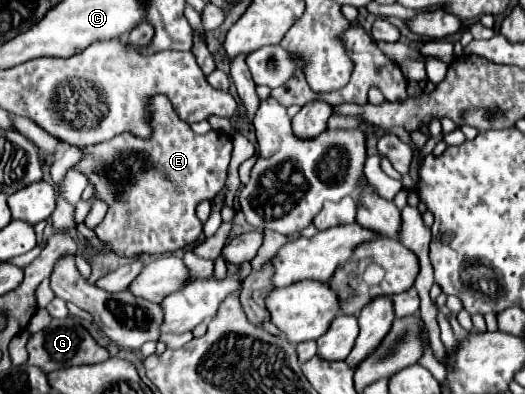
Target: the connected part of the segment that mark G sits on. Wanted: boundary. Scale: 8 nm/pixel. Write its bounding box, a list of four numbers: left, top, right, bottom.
[28,315,110,373]

